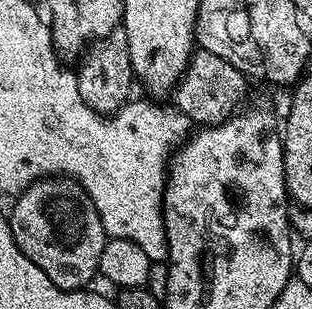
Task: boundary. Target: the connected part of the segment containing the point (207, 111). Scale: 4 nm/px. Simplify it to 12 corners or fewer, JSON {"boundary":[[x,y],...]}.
{"boundary":[[196,50],[173,89],[192,125],[221,124],[247,96],[245,73]]}

